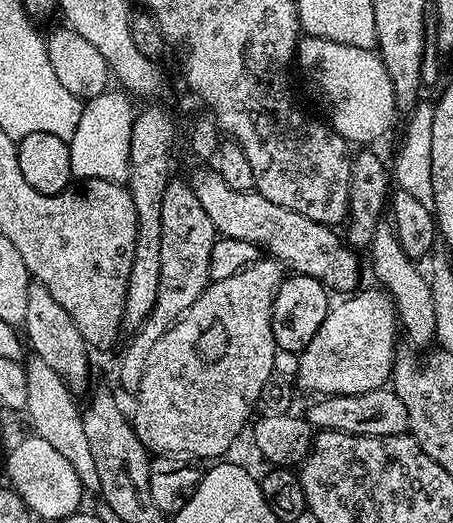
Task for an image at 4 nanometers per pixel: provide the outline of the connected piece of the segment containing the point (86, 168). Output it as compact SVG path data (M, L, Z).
M108 90L84 101L79 126L75 126L75 134L69 139L71 170L78 181L125 182L129 179L129 151L135 107L132 104L134 101L124 91L116 91Z

